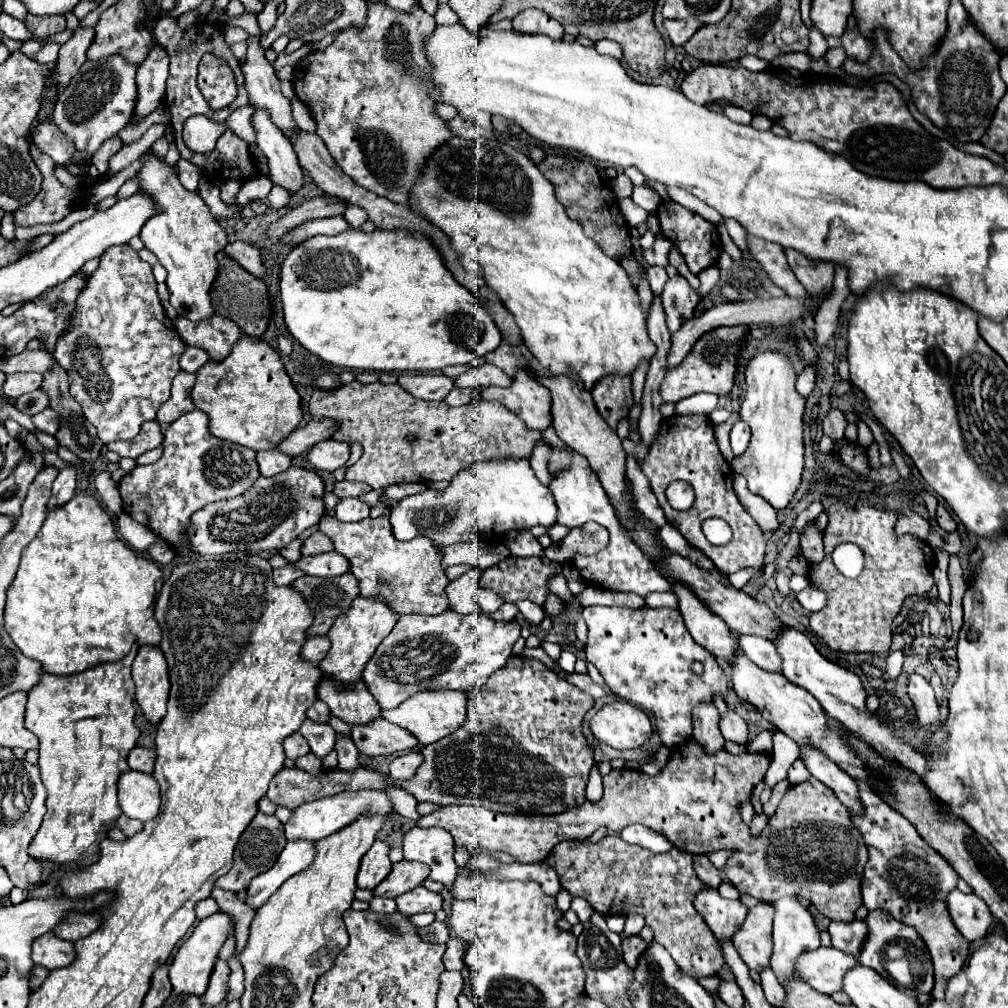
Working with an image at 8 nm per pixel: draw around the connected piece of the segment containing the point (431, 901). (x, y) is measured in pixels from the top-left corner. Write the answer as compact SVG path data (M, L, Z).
M417 886L415 890L397 896L395 902L397 902L397 910L405 916L413 916L419 912L437 912L443 904L439 894L433 894L423 886Z

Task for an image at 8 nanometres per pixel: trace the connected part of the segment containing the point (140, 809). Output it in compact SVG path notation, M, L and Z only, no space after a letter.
M125 772L119 778L119 804L121 810L141 822L149 822L159 814L161 794L153 776L141 772Z

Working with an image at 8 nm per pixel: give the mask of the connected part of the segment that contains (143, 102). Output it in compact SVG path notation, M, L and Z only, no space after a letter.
M155 44L151 54L147 56L147 60L143 60L137 72L139 98L135 106L135 122L143 120L163 102L167 74L169 74L169 56L159 44Z

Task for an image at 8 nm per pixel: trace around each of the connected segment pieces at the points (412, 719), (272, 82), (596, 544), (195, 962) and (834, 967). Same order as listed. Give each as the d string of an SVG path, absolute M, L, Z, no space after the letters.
M419 692L411 696L411 700L405 700L399 708L393 708L391 712L383 710L383 718L389 722L409 730L413 736L421 738L421 744L427 746L431 742L441 740L443 736L449 736L455 732L467 718L467 694L463 692Z
M249 38L247 62L241 64L241 68L245 74L245 88L249 92L251 104L269 112L273 124L277 124L289 140L301 132L291 114L291 100L281 94L275 70L267 62L265 52L259 48L259 38Z
M587 522L579 528L573 528L561 542L551 544L545 550L545 556L549 560L565 564L571 562L575 556L597 554L607 546L607 542L609 542L609 532L595 522Z
M215 912L207 920L201 920L197 924L197 928L193 930L193 934L181 944L181 948L177 950L177 954L173 958L173 964L169 968L173 994L203 994L207 990L207 982L213 972L219 950L221 950L223 942L233 934L235 934L235 920L227 912Z
M819 948L805 952L797 960L797 972L811 988L821 994L833 994L843 990L843 976L857 966L857 958L837 948Z

